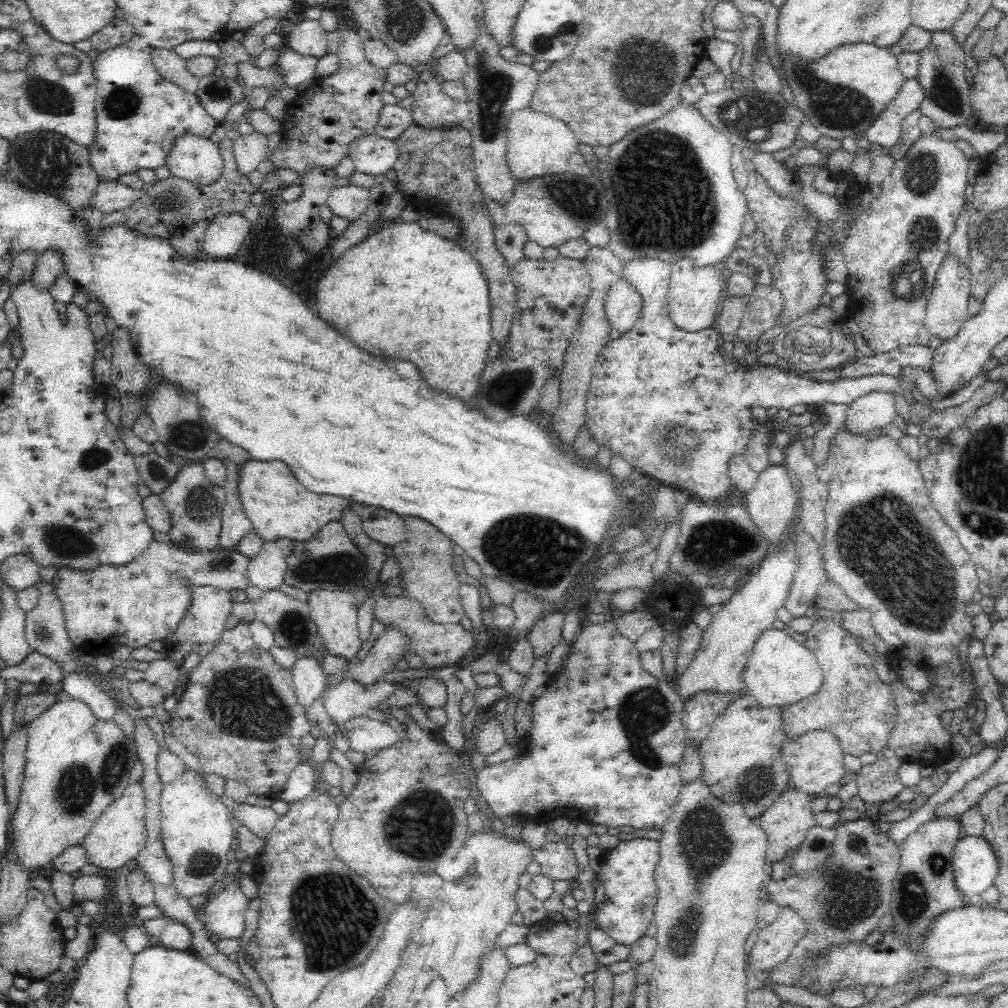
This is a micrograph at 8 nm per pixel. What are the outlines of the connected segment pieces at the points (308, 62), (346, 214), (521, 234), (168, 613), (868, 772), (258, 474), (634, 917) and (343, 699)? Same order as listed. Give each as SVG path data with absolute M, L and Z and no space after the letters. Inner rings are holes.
M285 46L280 50L276 64L287 75L287 86L298 87L316 76L316 67L320 57L297 53Z
M352 183L336 186L328 196L327 206L332 209L334 216L354 222L368 209L370 196L370 189Z
M500 226L495 231L495 245L504 257L506 266L510 269L514 268L523 258L523 246L527 240L526 233L521 226Z
M153 542L147 552L134 558L128 565L102 566L92 573L78 573L70 568L60 568L51 581L52 591L60 601L64 611L64 629L69 641L76 648L95 655L100 650L108 650L119 644L130 648L144 647L151 640L162 640L172 634L184 616L190 600L190 586L214 586L216 589L231 591L250 586L248 577L250 558L238 553L236 548L224 551L216 548L201 554L186 554L164 542Z
M887 746L880 750L878 760L862 765L855 774L857 794L864 802L882 802L895 798L904 785L898 777L902 760Z
M251 458L239 465L238 496L246 516L251 520L252 532L265 542L278 539L304 542L331 520L340 519L344 507L351 507L352 501L346 498L308 492L298 484L282 461L255 461Z
M644 836L620 840L614 848L606 851L604 859L597 876L604 881L605 897L592 905L590 916L610 938L630 946L646 934L646 929L653 921L658 900L658 883L654 872L660 860L660 843Z
M348 677L332 686L325 686L321 693L322 704L332 722L344 728L347 720L366 716L378 704L387 701L401 688L401 684L417 695L422 680L422 678L404 678L402 682L388 682L383 678L370 686L365 686L358 680Z

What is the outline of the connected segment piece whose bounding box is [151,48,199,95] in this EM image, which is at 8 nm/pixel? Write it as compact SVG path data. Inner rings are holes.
M156 48L151 55L153 66L162 78L174 82L185 92L197 95L199 79L186 67L184 59L174 49Z

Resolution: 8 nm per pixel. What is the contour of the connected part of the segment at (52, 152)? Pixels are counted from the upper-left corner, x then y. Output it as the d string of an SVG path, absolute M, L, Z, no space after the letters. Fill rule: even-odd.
M53 131L32 132L22 134L12 141L8 162L11 175L30 192L45 192L59 198L70 207L73 214L80 209L93 207L100 175L90 164L88 147L76 144Z

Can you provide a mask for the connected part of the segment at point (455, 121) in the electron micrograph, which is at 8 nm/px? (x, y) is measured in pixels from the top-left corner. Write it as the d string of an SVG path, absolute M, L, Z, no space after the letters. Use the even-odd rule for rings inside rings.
M425 70L417 82L411 112L413 122L424 129L450 129L468 125L470 108L463 102L444 93L438 83Z

